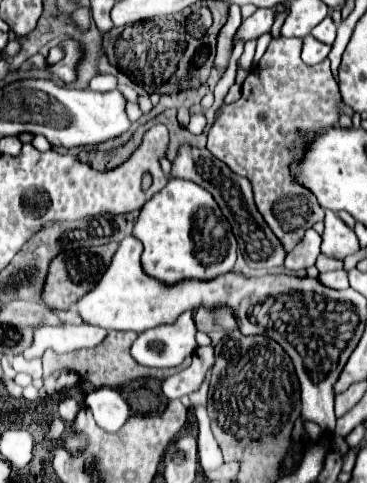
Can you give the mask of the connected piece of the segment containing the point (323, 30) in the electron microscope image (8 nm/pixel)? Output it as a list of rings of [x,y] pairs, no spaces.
[[[326,17],[320,25],[316,25],[312,29],[312,37],[316,37],[318,41],[322,41],[326,45],[332,45],[334,39],[336,39],[336,25],[334,25],[334,21],[330,17]]]

